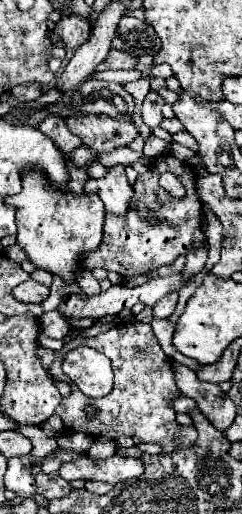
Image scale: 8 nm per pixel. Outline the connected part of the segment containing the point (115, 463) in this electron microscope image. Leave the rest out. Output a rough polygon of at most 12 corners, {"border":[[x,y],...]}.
{"border":[[87,453],[63,463],[65,481],[119,483],[143,475],[141,459]]}

